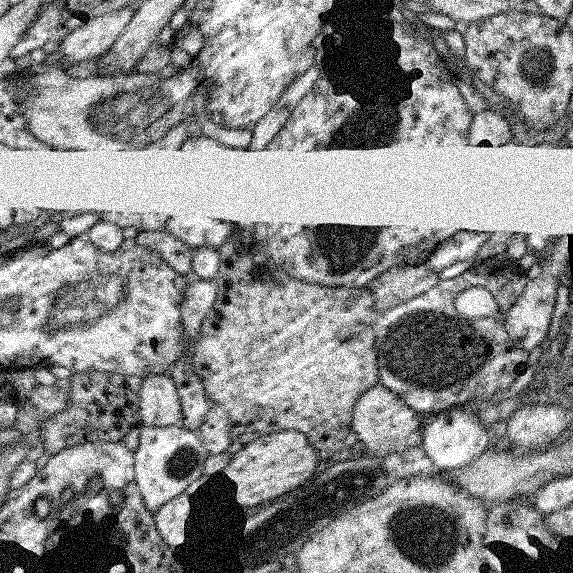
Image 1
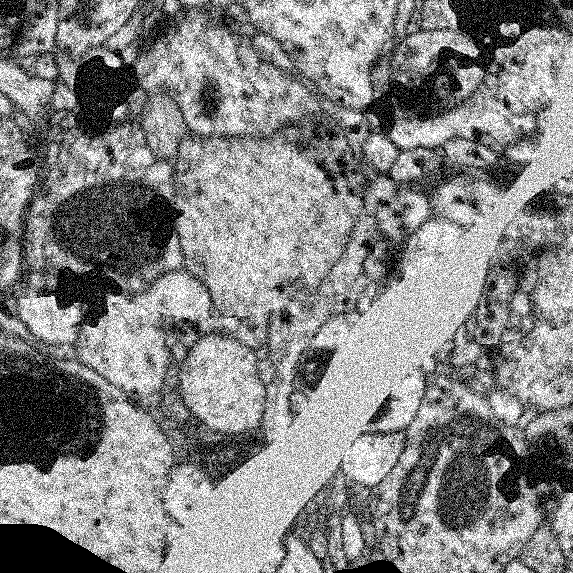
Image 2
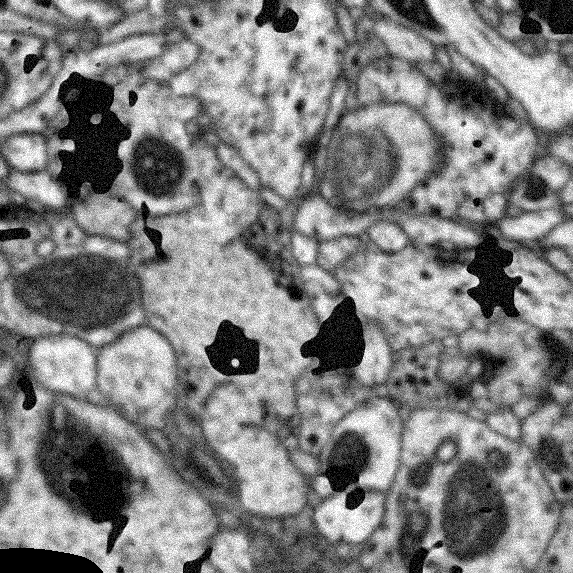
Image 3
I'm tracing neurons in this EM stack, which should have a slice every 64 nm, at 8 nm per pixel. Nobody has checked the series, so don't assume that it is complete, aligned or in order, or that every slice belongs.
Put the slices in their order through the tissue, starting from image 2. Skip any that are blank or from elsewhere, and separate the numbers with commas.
2, 3, 1

